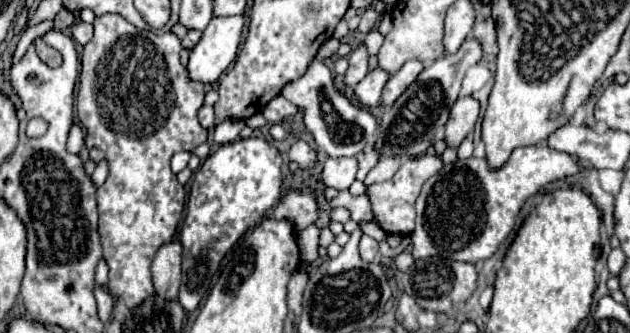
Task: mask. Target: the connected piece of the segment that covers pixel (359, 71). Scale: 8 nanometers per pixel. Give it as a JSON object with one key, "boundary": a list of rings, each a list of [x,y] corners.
{"boundary":[[[359,45],[349,53],[349,69],[343,77],[345,85],[355,87],[367,75],[367,59],[369,59],[369,53],[367,53],[365,45]]]}

